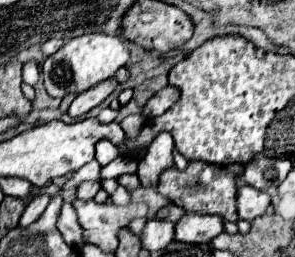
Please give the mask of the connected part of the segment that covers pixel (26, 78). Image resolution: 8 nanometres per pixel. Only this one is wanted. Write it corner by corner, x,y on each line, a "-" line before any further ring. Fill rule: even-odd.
27,62
25,66
23,66
23,82
27,82
29,86
35,86
37,82
39,82
39,66
37,66
37,62

